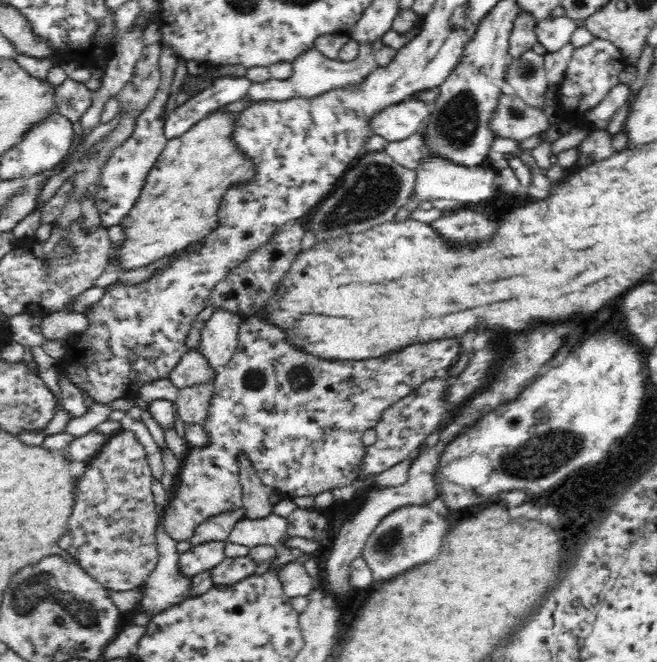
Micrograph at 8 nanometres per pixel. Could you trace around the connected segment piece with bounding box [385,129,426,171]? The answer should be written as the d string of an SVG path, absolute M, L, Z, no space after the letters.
M420 129L408 138L389 142L385 150L398 164L415 171L426 154L424 133Z

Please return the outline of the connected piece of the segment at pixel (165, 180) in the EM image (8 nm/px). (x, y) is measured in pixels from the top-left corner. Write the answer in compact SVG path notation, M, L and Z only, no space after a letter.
M212 111L206 118L203 118L200 122L194 124L194 126L191 126L190 130L182 134L182 136L168 139L164 150L160 152L158 160L154 162L152 170L150 170L148 176L146 176L146 185L142 193L140 193L140 196L138 196L136 204L130 208L130 212L126 214L126 218L120 222L120 225L125 228L125 241L120 248L112 249L110 259L119 258L121 271L134 270L136 268L142 268L142 266L146 266L147 264L152 264L152 262L156 262L156 260L160 260L160 258L164 258L164 256L170 256L175 252L187 248L192 242L198 242L198 240L202 239L202 236L208 236L208 234L214 231L214 228L218 226L218 210L220 210L222 196L224 196L231 187L235 185L246 185L248 180L254 178L254 161L252 161L248 155L242 155L242 151L238 151L238 147L236 147L236 143L234 143L234 139L232 139L234 120L236 120L236 113L230 111Z

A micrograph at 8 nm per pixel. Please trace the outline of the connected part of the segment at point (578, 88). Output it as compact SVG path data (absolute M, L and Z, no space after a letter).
M595 37L594 41L582 48L575 48L570 57L563 81L558 85L557 115L560 122L565 121L571 128L587 127L593 130L586 120L586 112L602 102L602 98L614 88L618 81L618 74L624 70L627 62L622 53L608 40Z

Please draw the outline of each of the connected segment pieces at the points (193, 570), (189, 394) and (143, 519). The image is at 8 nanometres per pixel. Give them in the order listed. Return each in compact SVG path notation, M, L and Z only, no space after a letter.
M212 540L192 546L179 556L179 571L185 576L196 576L204 570L211 570L226 558L224 545L227 540Z
M210 381L179 390L174 404L186 426L202 425L206 421L213 396L213 383Z
M130 430L111 434L101 452L89 460L84 475L76 480L74 514L69 518L70 530L58 540L60 548L73 556L95 581L114 592L143 587L159 559L156 530L159 526L158 511L152 485L146 450Z

